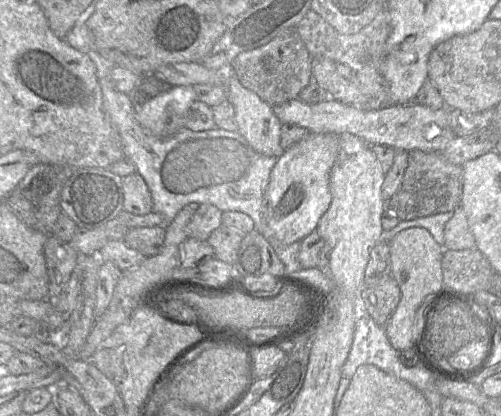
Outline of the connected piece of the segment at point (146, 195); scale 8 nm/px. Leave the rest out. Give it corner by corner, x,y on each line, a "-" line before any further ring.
138,172
123,178
123,210
136,215
153,211
151,192

